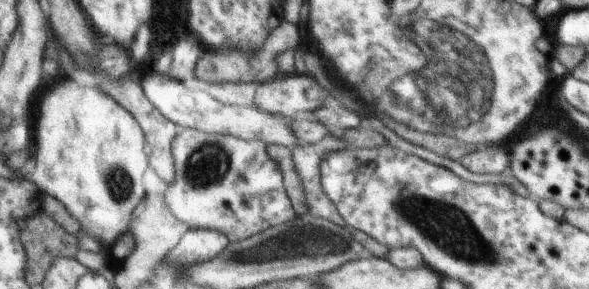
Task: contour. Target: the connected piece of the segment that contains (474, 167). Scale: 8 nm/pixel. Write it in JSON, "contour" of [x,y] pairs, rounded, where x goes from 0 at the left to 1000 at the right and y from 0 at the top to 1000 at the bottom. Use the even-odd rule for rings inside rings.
{"contour":[[[849,498],[835,512],[835,526],[808,519],[808,526],[789,533],[781,561],[798,595],[817,606],[844,606],[862,581],[866,571],[866,540],[859,526],[857,505]]]}

